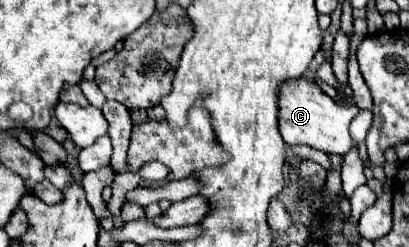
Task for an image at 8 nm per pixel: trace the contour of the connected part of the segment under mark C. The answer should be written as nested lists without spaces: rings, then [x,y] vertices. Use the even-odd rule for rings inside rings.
[[[291,78],[291,82],[283,82],[279,90],[279,132],[289,146],[305,144],[313,150],[321,150],[325,154],[347,154],[353,140],[349,134],[351,118],[355,116],[355,106],[343,108],[329,98],[315,80],[307,78]]]

